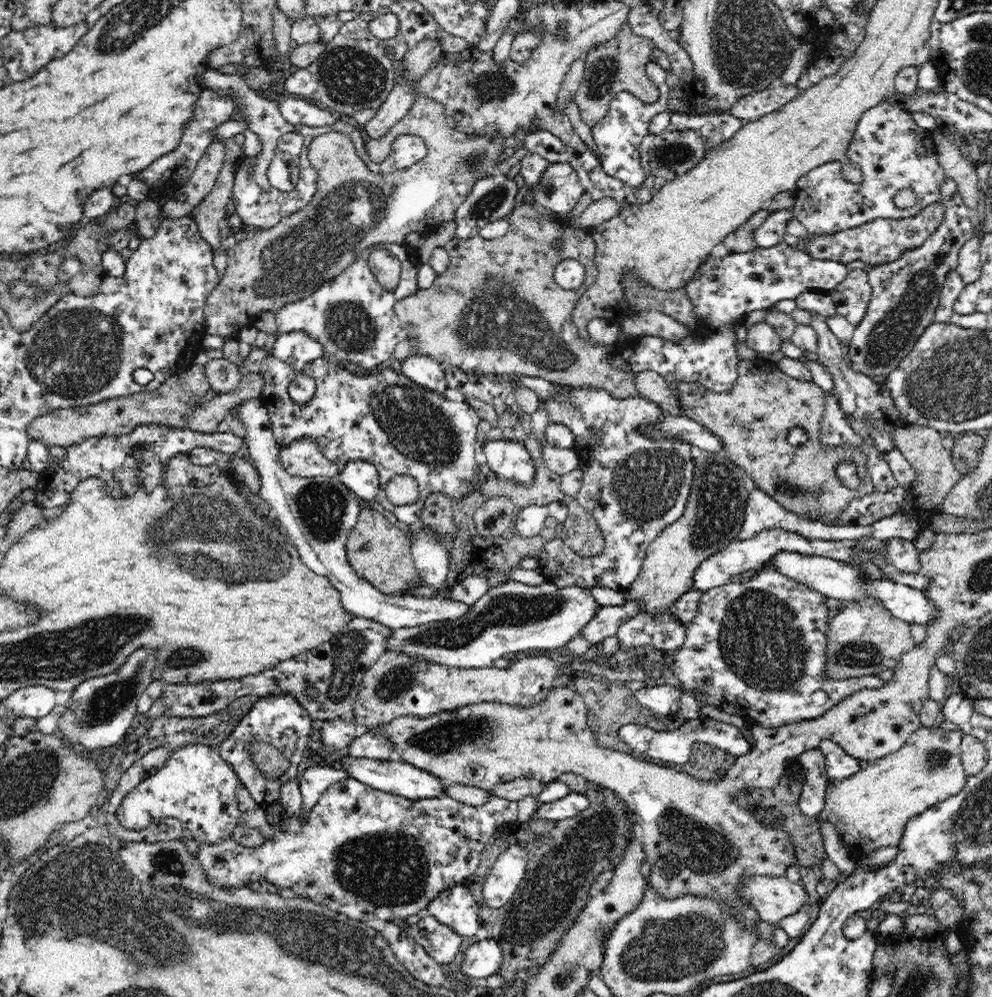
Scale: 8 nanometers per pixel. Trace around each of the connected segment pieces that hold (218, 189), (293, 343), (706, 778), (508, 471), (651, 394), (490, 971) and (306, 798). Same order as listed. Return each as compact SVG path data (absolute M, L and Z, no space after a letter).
M233 137L225 140L225 158L222 170L218 173L216 182L208 196L191 210L193 218L197 219L199 233L212 249L224 251L220 248L220 220L225 219L226 208L232 196L235 172L245 158L243 148Z
M303 332L278 333L271 352L276 360L288 364L293 370L323 356L322 345Z
M694 742L686 773L703 782L720 782L737 758L737 755L705 742Z
M490 440L484 444L483 450L487 460L486 472L520 484L532 484L535 474L534 463L523 443L512 440Z
M642 370L637 374L636 389L638 394L658 404L665 413L683 416L676 392L671 390L667 381L654 370Z
M492 938L482 939L470 945L464 952L461 972L470 980L488 978L500 970L502 949Z
M321 765L308 767L298 781L303 798L300 820L302 822L306 820L306 816L311 814L312 808L317 804L320 796L334 782L341 782L341 780L349 777L350 775L343 768L337 769Z

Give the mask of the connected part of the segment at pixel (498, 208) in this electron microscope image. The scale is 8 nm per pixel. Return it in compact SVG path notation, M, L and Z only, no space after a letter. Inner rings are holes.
M495 173L474 182L472 192L456 208L457 238L468 240L479 235L479 230L488 222L504 219L515 208L514 199L518 187L510 175Z

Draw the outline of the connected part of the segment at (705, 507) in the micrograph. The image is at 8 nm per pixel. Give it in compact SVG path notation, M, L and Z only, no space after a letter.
M694 447L692 453L694 480L683 515L674 524L665 526L661 534L649 544L638 578L631 587L623 591L625 599L638 601L640 612L650 613L652 617L668 609L682 594L694 587L694 572L706 559L732 542L735 534L741 531L745 519L746 500L750 494L748 474L736 466L724 452L710 453Z

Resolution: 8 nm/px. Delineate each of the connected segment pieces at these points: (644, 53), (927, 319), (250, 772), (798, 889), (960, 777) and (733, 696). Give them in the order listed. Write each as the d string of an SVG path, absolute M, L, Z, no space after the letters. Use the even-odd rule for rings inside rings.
M627 20L622 24L622 30L618 30L618 34L614 38L591 47L584 57L585 75L582 82L579 83L578 92L575 95L581 120L584 122L602 120L609 111L612 98L620 91L629 92L647 104L656 102L659 98L658 87L645 72L645 66L650 62L652 48L656 47L652 39L634 34Z
M946 178L938 186L942 216L940 226L917 249L905 250L896 260L876 265L867 272L871 299L867 314L855 328L848 351L848 366L865 376L885 378L901 365L918 338L935 322L946 274L957 270L959 252L965 242L974 238L970 210L962 200L957 182Z
M268 694L261 697L260 700L244 715L239 725L233 730L233 733L219 744L219 753L226 762L228 762L239 777L240 785L246 787L246 791L250 793L254 801L264 809L271 805L277 804L280 798L280 788L290 780L296 780L296 772L298 764L302 760L304 750L307 750L307 737L310 734L311 716L302 708L301 702L293 694ZM262 741L266 744L278 748L280 752L288 758L291 768L288 774L276 778L268 779L264 774L255 767L251 761L248 743Z
M785 876L746 877L740 895L758 911L762 921L774 926L809 905L808 893L802 883L792 882Z
M938 726L918 727L896 752L862 764L862 768L850 778L833 780L827 786L826 804L819 821L832 823L840 834L840 843L855 858L860 858L883 847L898 847L908 821L926 810L958 794L970 776L966 775L961 761L961 740L964 732L945 731Z
M764 565L758 569L748 580L742 583L727 583L718 587L709 588L703 591L700 600L698 601L698 612L696 616L687 625L686 638L682 646L675 650L672 657L669 659L669 667L672 669L672 678L675 679L676 684L683 686L682 696L680 696L680 706L678 706L678 713L684 717L684 720L698 719L701 717L699 709L700 704L697 703L696 697L693 694L695 690L701 690L705 694L705 702L707 705L717 707L719 709L728 709L730 712L739 714L740 718L749 724L749 726L758 726L762 728L780 728L780 726L794 723L799 720L813 719L821 717L827 710L837 705L843 698L854 694L854 692L862 689L877 689L883 687L886 682L881 678L861 676L847 679L834 679L826 676L823 671L826 670L826 618L829 610L826 605L826 598L821 592L808 588L804 584L796 582L781 574L776 567L766 567Z

